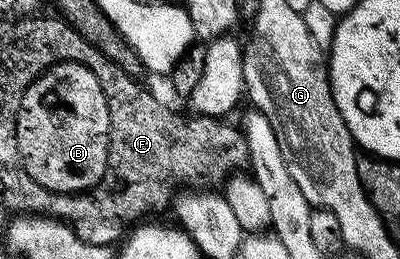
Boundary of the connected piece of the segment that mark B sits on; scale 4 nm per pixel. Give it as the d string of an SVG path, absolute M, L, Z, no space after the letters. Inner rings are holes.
M60 61L44 70L23 93L16 117L16 142L20 163L36 185L52 193L85 193L104 178L111 145L109 105L105 91L94 71L76 61Z

